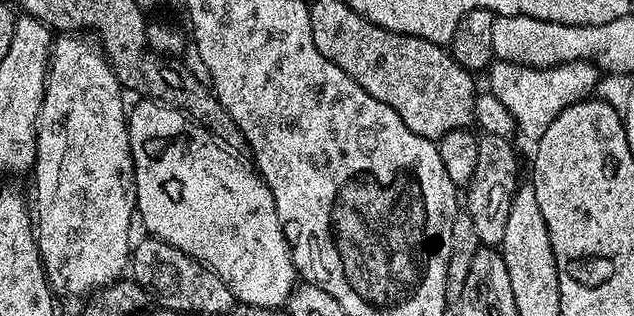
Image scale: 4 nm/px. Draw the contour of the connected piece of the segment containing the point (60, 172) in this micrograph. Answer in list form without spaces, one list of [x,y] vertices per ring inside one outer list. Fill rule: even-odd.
[[[62,35],[53,42],[52,56],[48,62],[48,72],[46,75],[46,90],[42,96],[42,106],[40,107],[40,115],[38,116],[38,146],[36,147],[36,155],[34,156],[34,167],[32,170],[32,176],[34,176],[34,201],[32,197],[32,205],[36,210],[36,236],[38,238],[38,254],[42,257],[48,274],[48,280],[55,290],[61,291],[63,289],[66,293],[83,293],[83,295],[89,294],[91,291],[97,291],[105,288],[107,285],[113,285],[115,281],[119,280],[123,276],[122,273],[127,272],[128,262],[132,257],[132,240],[130,241],[130,220],[135,220],[136,217],[136,202],[138,199],[138,192],[134,186],[134,157],[130,154],[130,127],[128,124],[128,105],[122,102],[122,96],[124,96],[124,90],[121,83],[118,81],[118,76],[114,74],[114,68],[111,67],[110,62],[106,60],[105,53],[101,52],[97,44],[92,43],[86,35]]]

